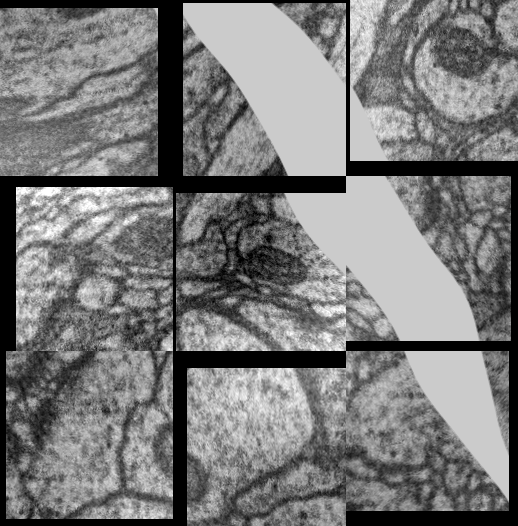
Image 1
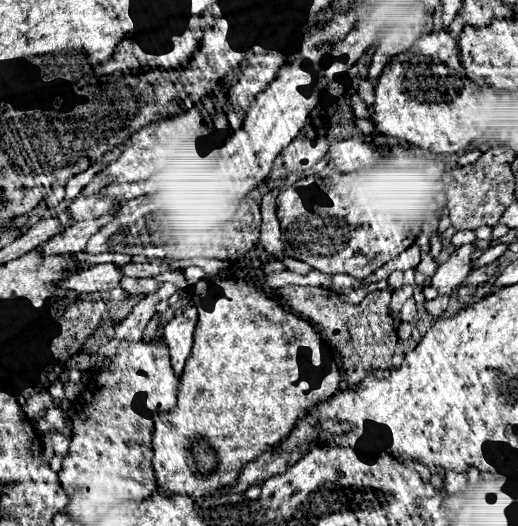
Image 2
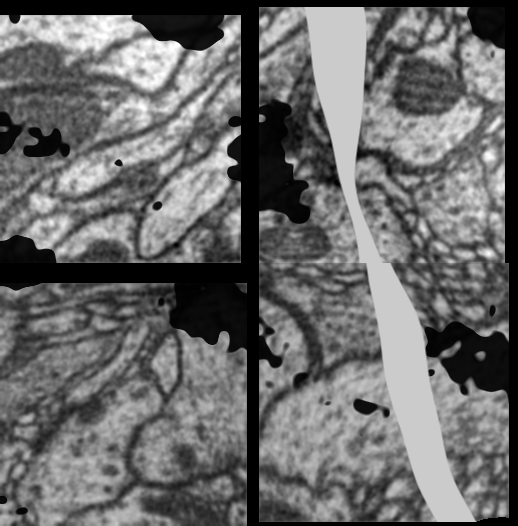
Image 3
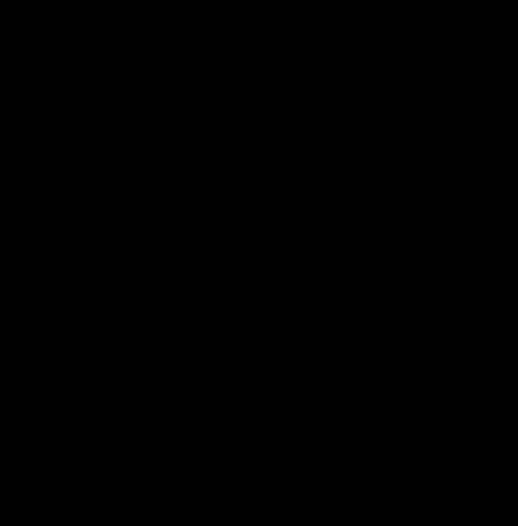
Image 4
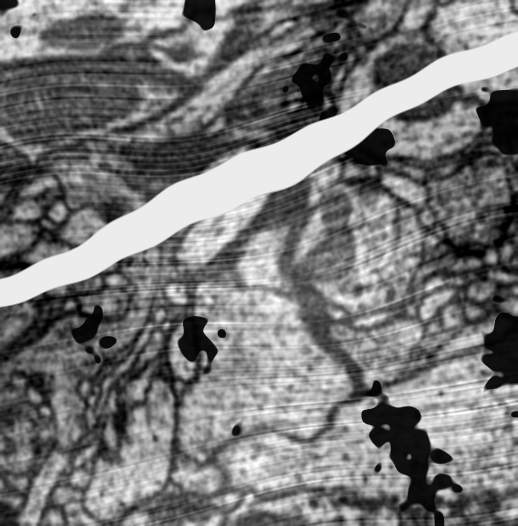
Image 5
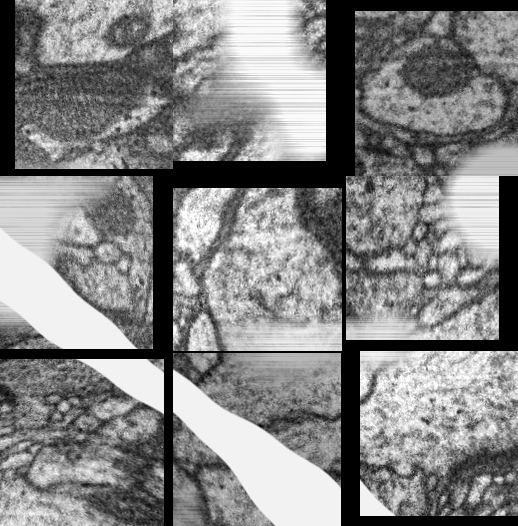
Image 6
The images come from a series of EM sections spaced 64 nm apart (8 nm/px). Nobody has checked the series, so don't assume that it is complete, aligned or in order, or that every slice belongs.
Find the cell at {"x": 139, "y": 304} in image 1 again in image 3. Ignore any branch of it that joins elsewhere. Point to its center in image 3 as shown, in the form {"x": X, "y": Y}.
{"x": 103, "y": 324}

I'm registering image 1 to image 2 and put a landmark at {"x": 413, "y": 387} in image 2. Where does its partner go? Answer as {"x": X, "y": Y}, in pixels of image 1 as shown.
{"x": 384, "y": 394}

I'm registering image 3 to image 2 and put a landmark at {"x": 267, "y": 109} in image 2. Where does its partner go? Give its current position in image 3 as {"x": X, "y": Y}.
{"x": 230, "y": 134}

